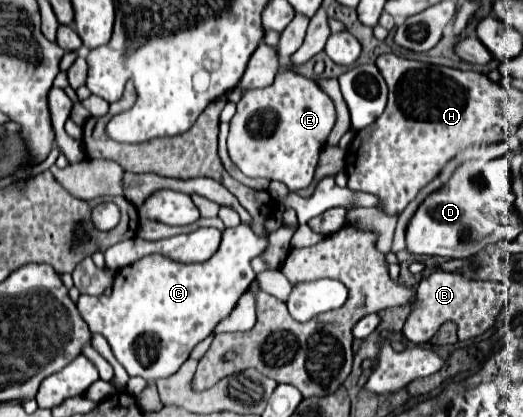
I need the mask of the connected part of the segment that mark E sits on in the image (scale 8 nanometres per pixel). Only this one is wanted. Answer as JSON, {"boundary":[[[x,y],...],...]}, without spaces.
{"boundary":[[[293,71],[277,73],[273,85],[265,89],[245,91],[241,101],[237,103],[237,113],[231,119],[231,129],[227,137],[227,149],[231,161],[247,175],[247,177],[263,177],[269,181],[281,181],[287,185],[291,193],[305,189],[311,185],[315,177],[315,169],[319,163],[319,155],[327,145],[329,133],[335,127],[335,105],[331,97],[313,81]]]}

